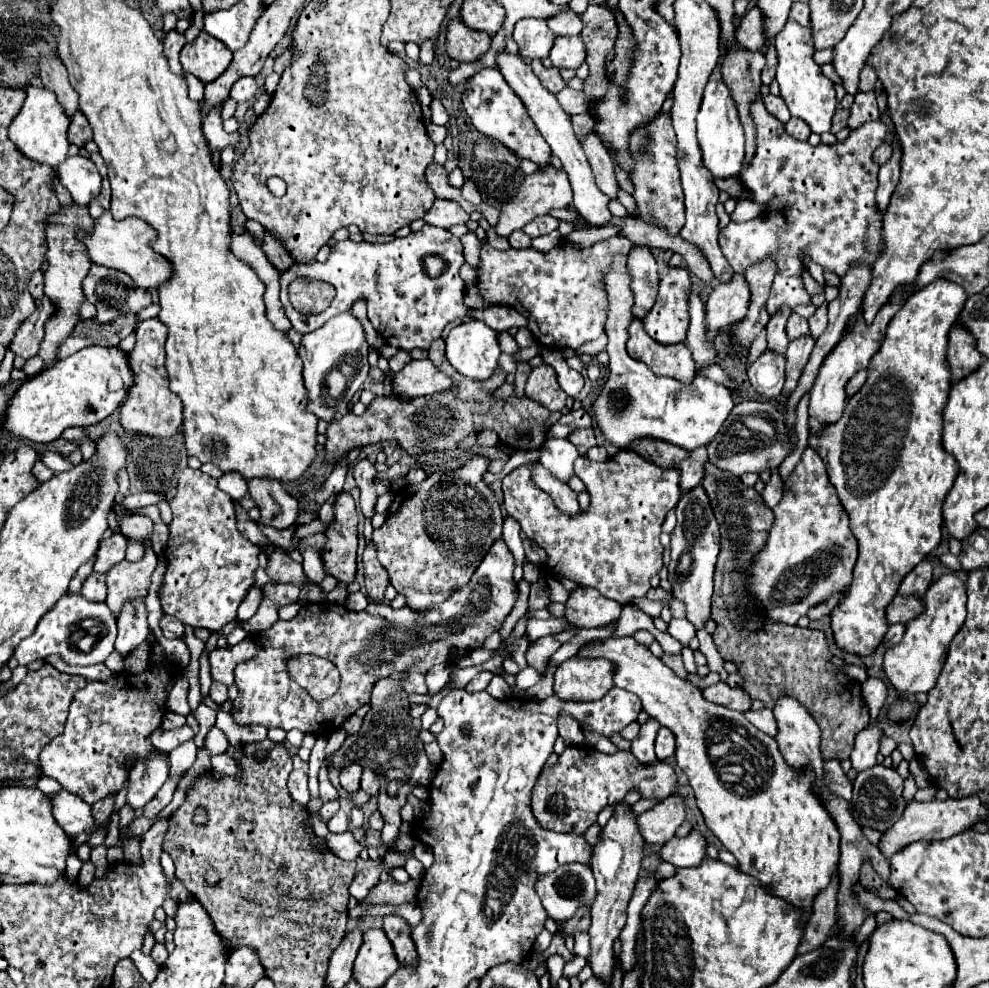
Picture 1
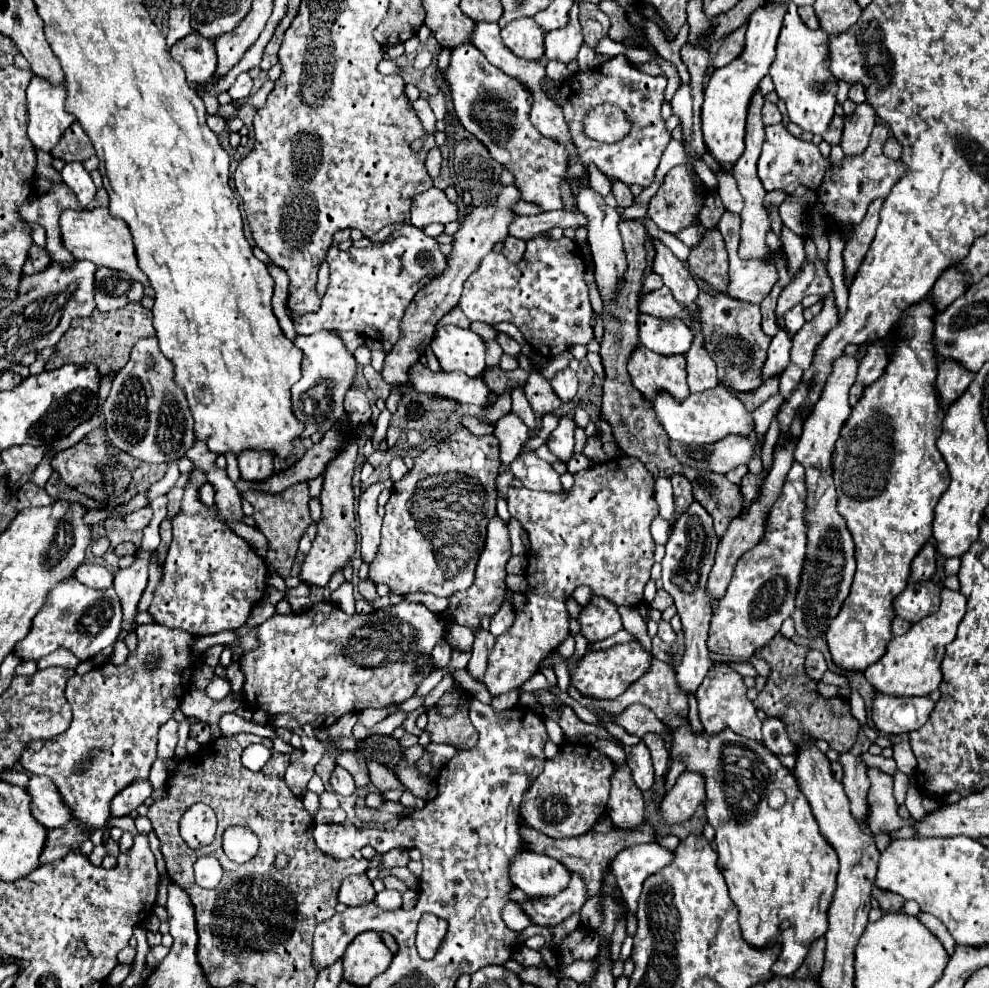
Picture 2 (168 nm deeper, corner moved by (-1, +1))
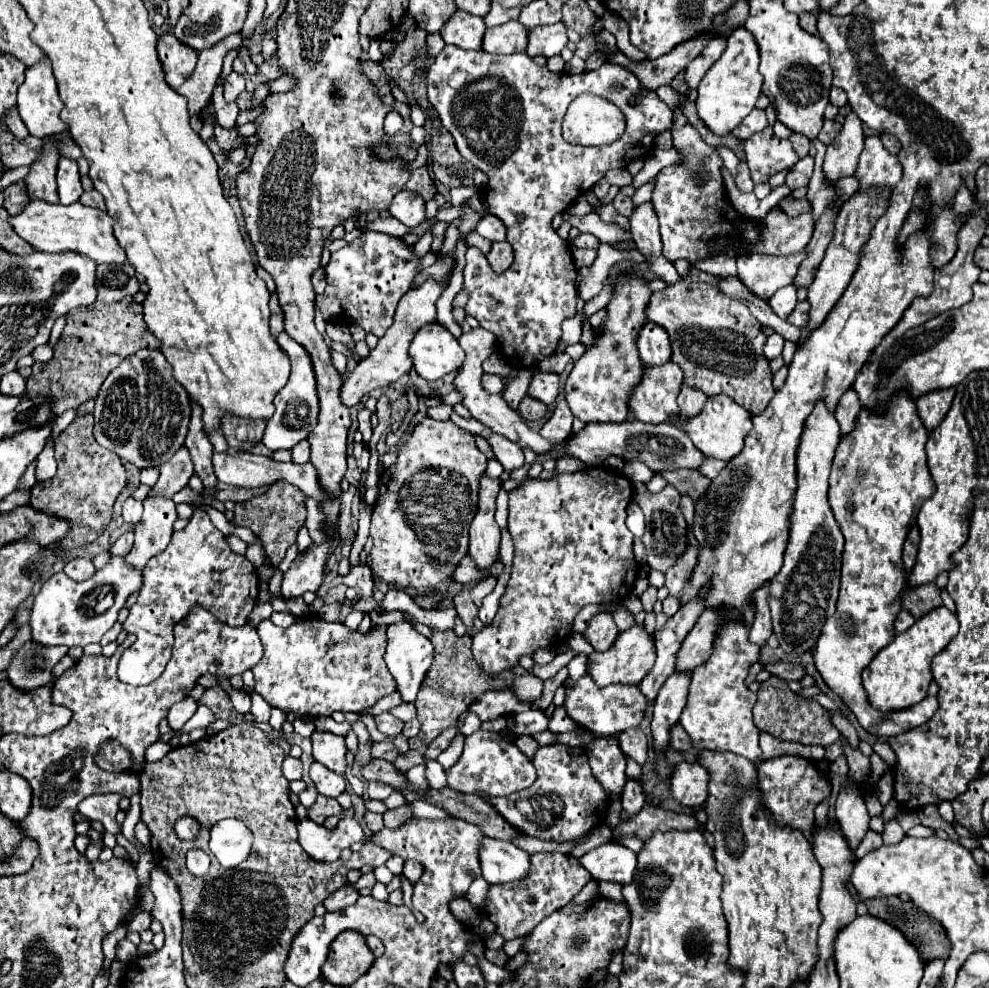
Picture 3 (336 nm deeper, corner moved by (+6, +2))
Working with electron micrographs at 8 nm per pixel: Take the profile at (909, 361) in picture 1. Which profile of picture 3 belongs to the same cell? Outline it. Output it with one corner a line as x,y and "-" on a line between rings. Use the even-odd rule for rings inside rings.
894,397
894,401
890,401
890,409
886,409
886,417
870,417
870,413
860,413
854,433
850,433
850,437
842,437
836,449
832,475
830,475
830,491
828,491
830,507
844,535
842,577
840,577
840,597
836,603
836,613
828,617
812,649
814,665
820,677
824,679
824,683
856,715
858,723
868,733
878,737
892,737
898,733
906,733
926,723
938,709
938,699
926,697
926,701
920,701
918,705
914,705
914,709
906,709
906,713
890,713
890,719
886,719
884,713
870,709
870,703
866,701
866,691
862,689
862,677
860,677
866,665
870,665
870,661
876,657
876,653
884,649
896,637
894,619
902,609
902,603
898,597
902,595
902,589
906,585
902,545
904,545
906,533
910,531
910,525
916,523
918,509
934,493
934,481
930,477
930,471
926,465
926,453
924,453
928,431
922,425
920,417
916,415
918,415
916,405
914,401
910,401
910,397

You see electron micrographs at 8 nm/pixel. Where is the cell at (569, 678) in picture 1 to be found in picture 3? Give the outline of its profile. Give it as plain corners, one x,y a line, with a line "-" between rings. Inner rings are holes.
634,625
628,631
622,631
616,639
616,643
606,651
606,653
592,653
588,657
588,675
596,681
598,687
608,687
612,683
632,683
638,685
638,681
642,681
648,671
652,669
656,659
656,647
654,647
654,639
650,637
650,633
646,633
646,629
642,625

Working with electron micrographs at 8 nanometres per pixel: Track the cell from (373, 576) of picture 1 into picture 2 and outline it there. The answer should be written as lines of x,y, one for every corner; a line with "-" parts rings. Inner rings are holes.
367,578
367,580
361,580
361,584
359,584
359,590
361,590
361,596
365,598
365,600
375,600
379,594
377,594
377,588
375,588
375,582
371,580
371,578

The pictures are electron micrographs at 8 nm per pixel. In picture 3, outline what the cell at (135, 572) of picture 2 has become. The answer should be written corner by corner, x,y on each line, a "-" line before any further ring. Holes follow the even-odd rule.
150,495
144,499
144,515
134,527
134,547
126,555
130,565
144,569
148,559
162,553
172,537
172,525
178,519
176,505
168,497

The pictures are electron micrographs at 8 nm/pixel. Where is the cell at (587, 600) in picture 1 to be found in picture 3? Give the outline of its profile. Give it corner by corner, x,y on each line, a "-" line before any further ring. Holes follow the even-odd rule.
598,613
598,615
590,621
590,625
588,625
584,637
588,639
588,643
590,643
596,651
606,651
606,649
610,649
610,647
614,645
616,637
618,637
618,627
616,627
612,615
610,615
610,613

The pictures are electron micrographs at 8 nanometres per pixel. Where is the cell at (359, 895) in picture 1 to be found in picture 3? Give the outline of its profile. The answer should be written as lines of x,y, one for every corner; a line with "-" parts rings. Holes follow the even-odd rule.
342,887
338,891
334,891
330,897
326,897
324,907
326,911
342,911
348,905
354,905
358,899
358,891
352,887

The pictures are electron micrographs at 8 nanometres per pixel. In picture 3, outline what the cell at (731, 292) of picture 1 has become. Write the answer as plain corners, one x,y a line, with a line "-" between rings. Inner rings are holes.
808,251
792,255
746,255
738,259
738,279
758,297
770,299
772,293
780,287
786,287
794,281
800,263
806,259

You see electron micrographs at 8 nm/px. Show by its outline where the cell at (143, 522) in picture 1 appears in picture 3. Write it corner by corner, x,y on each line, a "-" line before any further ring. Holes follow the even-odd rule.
128,497
124,501
124,507
122,507
122,517
124,517
126,523
132,523
132,525
138,523
140,517
142,517
142,503
132,499
132,497

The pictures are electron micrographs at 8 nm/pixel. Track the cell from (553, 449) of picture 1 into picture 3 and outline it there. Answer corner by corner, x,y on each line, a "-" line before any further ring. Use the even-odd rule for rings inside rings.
558,401
556,407
554,407
554,413
552,417
544,423
544,427
540,429
540,435
546,437
548,441
554,441
554,443
562,443
564,439
570,437
572,433
572,413
566,405
566,401

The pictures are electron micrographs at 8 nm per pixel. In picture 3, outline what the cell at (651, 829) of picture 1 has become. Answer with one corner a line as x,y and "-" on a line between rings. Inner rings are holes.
680,763
670,781
672,797
684,807
698,807
708,799
708,781
710,775
700,763

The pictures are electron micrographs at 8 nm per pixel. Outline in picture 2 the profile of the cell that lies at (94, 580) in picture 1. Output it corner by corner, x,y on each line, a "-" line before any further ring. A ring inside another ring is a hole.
81,564
75,570
75,578
95,590
109,590
113,586
113,574
105,566
97,564

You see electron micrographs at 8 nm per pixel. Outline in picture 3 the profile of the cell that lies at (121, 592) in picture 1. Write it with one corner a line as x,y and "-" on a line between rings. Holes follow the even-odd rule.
182,445
176,451
176,455
166,465
160,467
160,479
150,493
166,493
166,497
172,497
176,491
188,485
188,479
192,475
194,475
194,465
186,445

